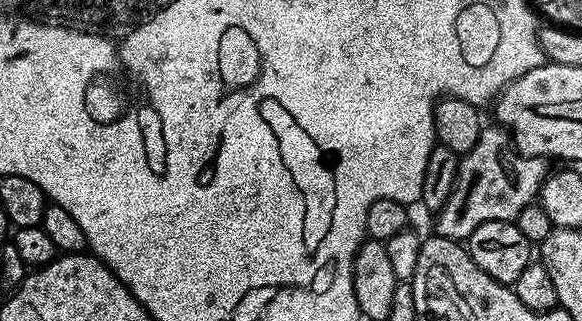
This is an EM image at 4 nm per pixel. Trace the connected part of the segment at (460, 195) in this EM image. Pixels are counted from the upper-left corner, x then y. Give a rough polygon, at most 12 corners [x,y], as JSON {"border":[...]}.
{"border":[[486,124],[460,158],[436,236],[464,242],[534,204],[546,158]]}

